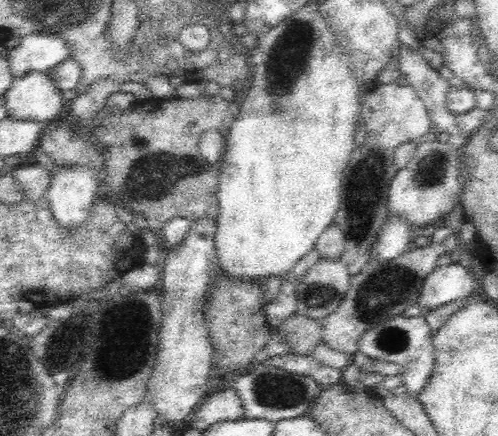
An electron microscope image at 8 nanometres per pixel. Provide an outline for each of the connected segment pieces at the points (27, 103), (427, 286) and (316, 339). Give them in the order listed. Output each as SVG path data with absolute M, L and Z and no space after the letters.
M31 72L15 78L3 97L8 117L44 125L62 110L62 93L48 73Z
M450 264L436 268L420 288L419 302L422 310L434 310L440 306L472 296L474 290L479 290L479 283L470 272L460 264Z
M290 315L273 329L276 329L282 341L288 344L288 350L292 354L308 354L322 343L320 321L304 315Z

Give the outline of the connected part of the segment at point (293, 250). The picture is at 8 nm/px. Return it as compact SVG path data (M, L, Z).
M316 3L305 4L296 12L292 13L286 20L280 22L271 28L266 34L263 34L258 40L258 46L249 49L247 52L247 61L251 68L248 74L248 84L244 92L246 96L242 96L244 100L240 100L240 112L230 125L229 132L225 136L223 143L226 144L223 149L222 164L218 164L220 168L218 176L218 206L219 215L215 218L217 232L215 234L215 252L221 269L221 275L230 277L231 279L250 279L258 282L264 282L270 278L283 277L298 264L298 260L305 256L306 253L315 249L318 238L322 232L334 222L334 217L340 202L340 182L342 174L350 154L355 149L354 133L358 129L357 124L361 121L360 112L360 85L356 81L356 77L352 75L352 67L350 67L350 53L341 48L341 44L337 42L336 35L326 19L326 15L320 13L320 9L316 7Z

